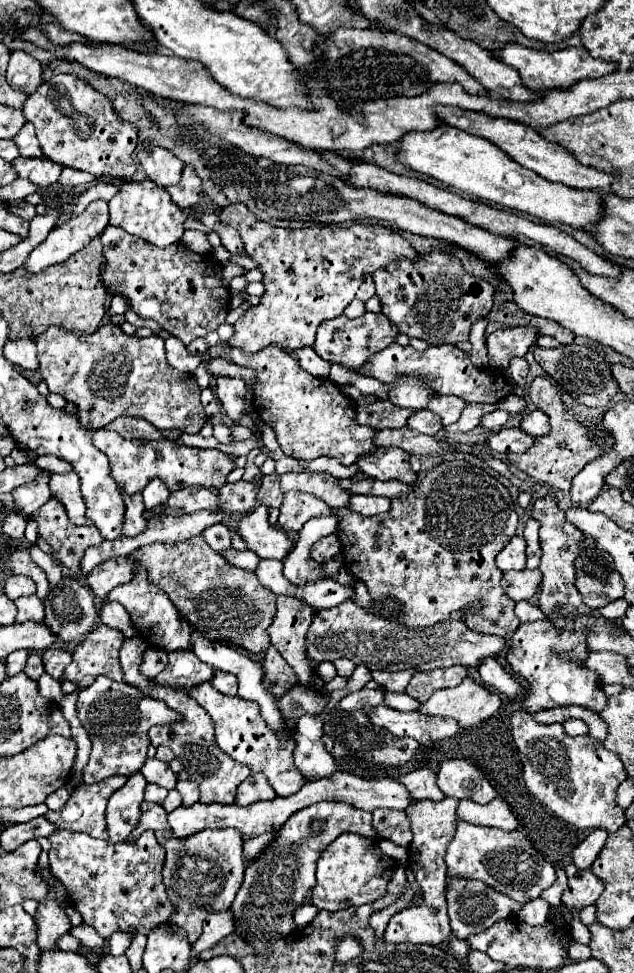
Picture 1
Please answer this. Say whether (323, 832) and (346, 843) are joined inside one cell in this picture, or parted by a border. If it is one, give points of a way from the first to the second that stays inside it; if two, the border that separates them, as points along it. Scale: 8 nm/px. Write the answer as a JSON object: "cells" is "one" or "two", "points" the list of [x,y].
{"cells":"two","points":[[309,897],[313,891],[313,886],[316,884],[317,860],[321,852],[335,838],[344,833],[355,833],[364,837],[373,837],[377,840]]}

